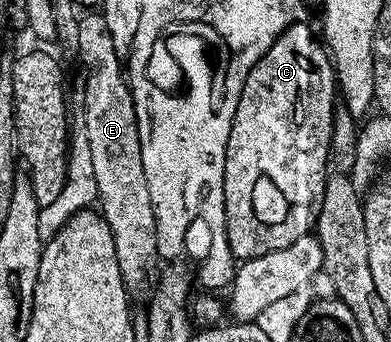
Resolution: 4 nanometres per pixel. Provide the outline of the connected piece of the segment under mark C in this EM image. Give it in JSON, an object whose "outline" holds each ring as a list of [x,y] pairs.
{"outline":[[[302,20],[293,23],[286,28],[276,40],[267,48],[267,52],[251,68],[247,80],[243,84],[243,92],[239,96],[239,104],[235,110],[235,120],[231,124],[231,136],[227,136],[227,148],[225,149],[225,175],[223,176],[223,192],[225,193],[225,235],[227,244],[231,248],[234,259],[244,260],[255,256],[267,256],[267,252],[279,252],[279,248],[285,248],[295,244],[295,240],[302,238],[304,234],[314,229],[317,221],[317,213],[323,200],[325,180],[331,170],[331,136],[333,135],[333,108],[339,102],[339,87],[335,67],[331,61],[331,55],[323,45],[322,39],[309,38],[313,30],[308,26],[308,21]]]}

